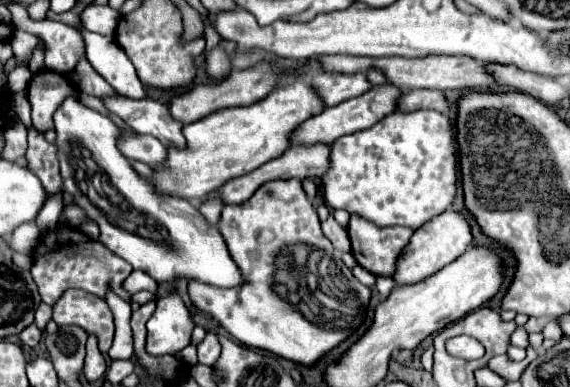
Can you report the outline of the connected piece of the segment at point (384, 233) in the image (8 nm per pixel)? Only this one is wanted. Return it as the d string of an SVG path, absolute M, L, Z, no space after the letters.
M351 215L351 253L357 263L373 275L393 275L395 261L411 235L413 231L407 227L375 227L369 221L361 221L361 217Z

